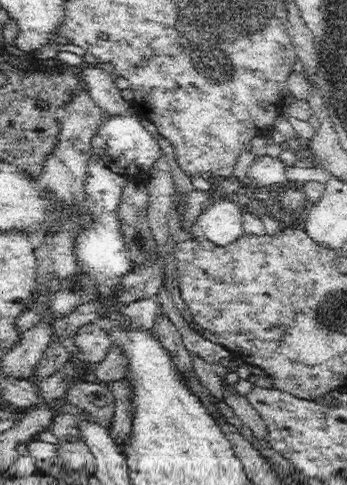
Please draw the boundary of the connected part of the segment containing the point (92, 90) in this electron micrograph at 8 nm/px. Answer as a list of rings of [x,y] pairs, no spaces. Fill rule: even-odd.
[[[97,65],[84,67],[81,78],[88,85],[87,91],[92,100],[110,115],[125,115],[136,111],[132,103],[124,101],[121,88],[116,86],[115,79]]]

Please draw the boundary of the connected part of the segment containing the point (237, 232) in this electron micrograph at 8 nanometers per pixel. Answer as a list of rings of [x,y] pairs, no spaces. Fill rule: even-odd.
[[[229,198],[211,202],[197,218],[197,231],[208,240],[220,246],[226,246],[245,234],[242,224],[242,207]]]

